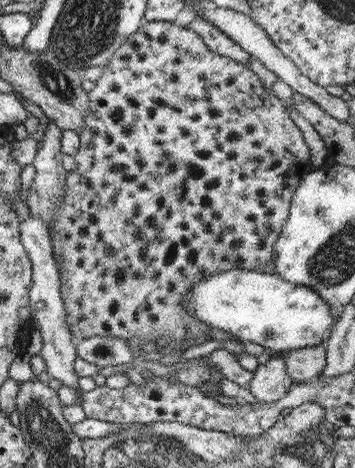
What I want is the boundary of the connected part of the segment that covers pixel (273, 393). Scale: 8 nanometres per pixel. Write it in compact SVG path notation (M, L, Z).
M275 354L264 365L257 365L248 391L259 403L270 403L285 397L291 383L289 375L285 375L285 360Z

